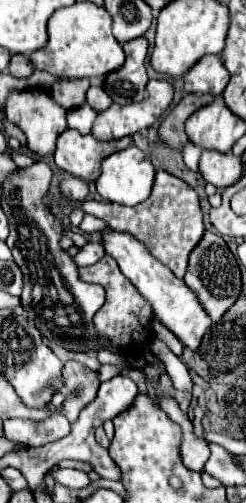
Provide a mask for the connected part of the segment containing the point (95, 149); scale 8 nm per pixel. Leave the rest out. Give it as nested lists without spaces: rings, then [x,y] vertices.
[[[67,129],[57,139],[55,163],[59,169],[81,177],[85,181],[95,181],[101,175],[101,161],[111,153],[131,145],[131,137],[115,141],[97,141],[91,135],[81,135],[75,129]]]

